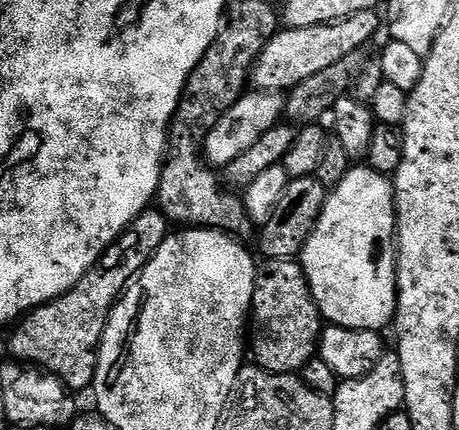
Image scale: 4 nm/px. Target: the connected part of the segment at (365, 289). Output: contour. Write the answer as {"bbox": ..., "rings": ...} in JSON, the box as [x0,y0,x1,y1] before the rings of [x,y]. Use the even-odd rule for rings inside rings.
{"bbox":[298,167,396,331],"rings":[[[367,167],[349,168],[342,183],[329,192],[322,215],[298,260],[304,268],[314,303],[328,325],[377,331],[384,331],[387,325],[389,328],[396,315],[396,191],[393,182],[385,174]]]}

